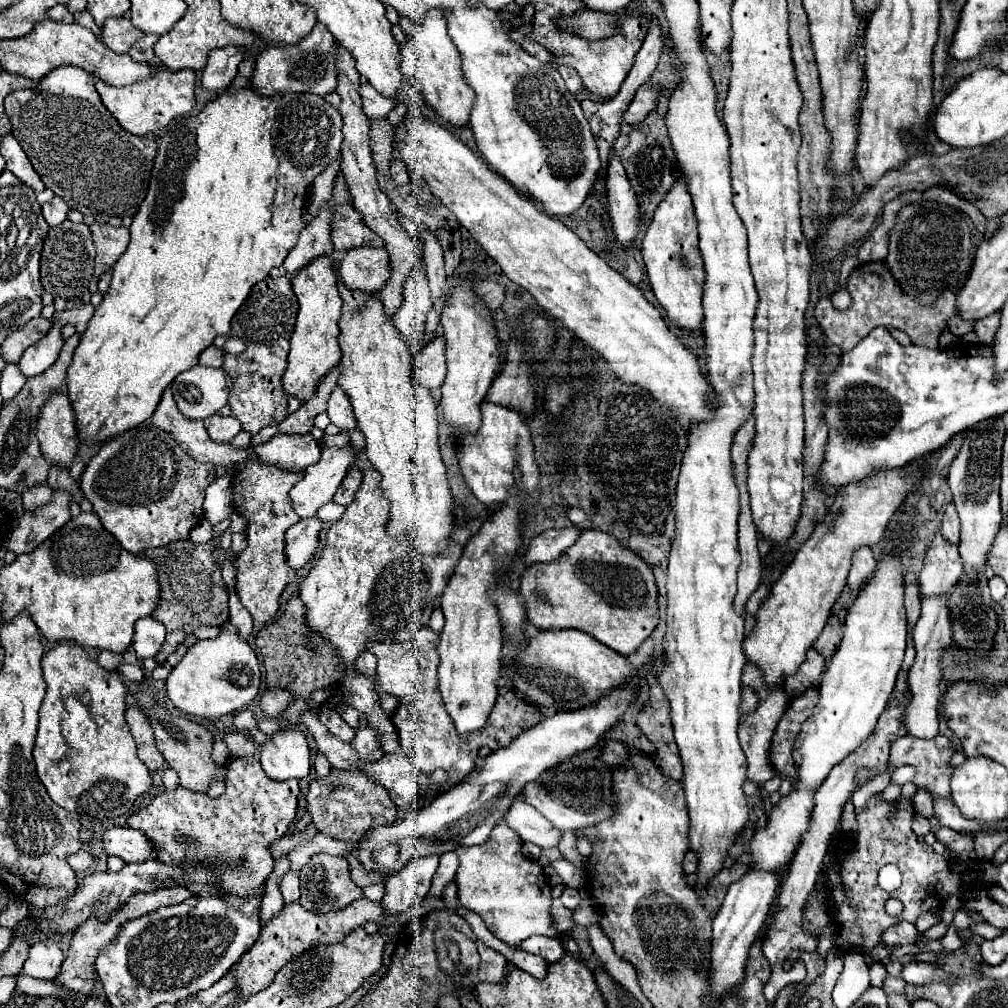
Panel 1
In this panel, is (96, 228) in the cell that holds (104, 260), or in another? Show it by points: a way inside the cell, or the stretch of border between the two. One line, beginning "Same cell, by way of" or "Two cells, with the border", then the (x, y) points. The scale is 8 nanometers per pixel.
Same cell, by way of (100, 245)

